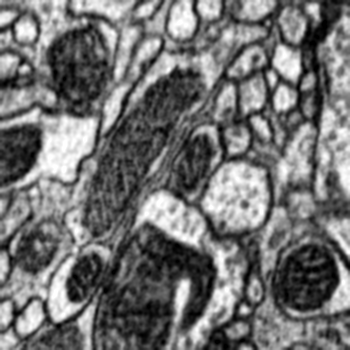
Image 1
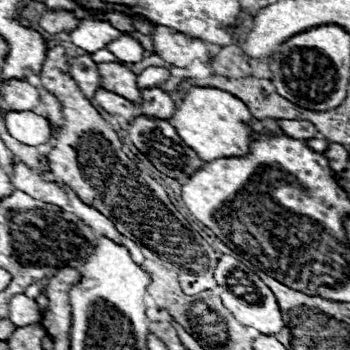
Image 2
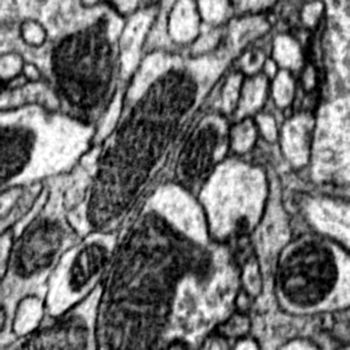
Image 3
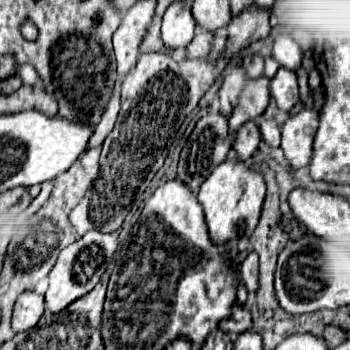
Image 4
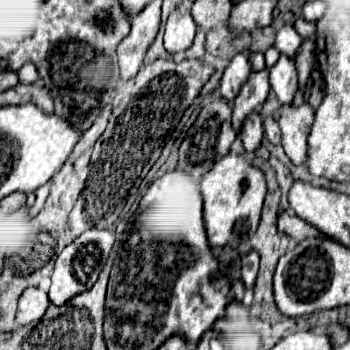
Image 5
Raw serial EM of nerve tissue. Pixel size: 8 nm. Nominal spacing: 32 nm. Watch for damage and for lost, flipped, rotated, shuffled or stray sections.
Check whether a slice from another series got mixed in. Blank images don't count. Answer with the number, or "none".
none

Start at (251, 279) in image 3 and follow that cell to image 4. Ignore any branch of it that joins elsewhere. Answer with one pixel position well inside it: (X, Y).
(250, 270)

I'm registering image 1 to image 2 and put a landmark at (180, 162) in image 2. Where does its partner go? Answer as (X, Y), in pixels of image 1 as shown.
(189, 176)

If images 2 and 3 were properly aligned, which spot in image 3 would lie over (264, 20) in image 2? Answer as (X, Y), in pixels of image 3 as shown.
(346, 214)

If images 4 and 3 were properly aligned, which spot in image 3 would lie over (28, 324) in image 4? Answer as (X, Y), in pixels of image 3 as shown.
(29, 325)

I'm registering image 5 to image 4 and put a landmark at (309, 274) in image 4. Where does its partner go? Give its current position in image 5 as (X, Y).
(310, 276)

